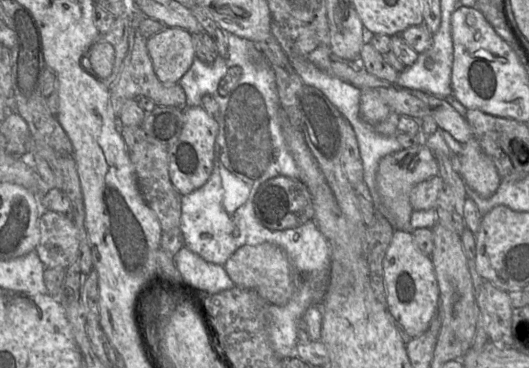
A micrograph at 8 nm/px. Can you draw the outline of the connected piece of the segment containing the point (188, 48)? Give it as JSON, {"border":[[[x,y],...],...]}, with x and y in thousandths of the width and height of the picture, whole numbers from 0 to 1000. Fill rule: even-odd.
{"border":[[[333,73],[280,103],[278,130],[293,201],[314,234],[336,228],[371,155],[363,92]]]}

